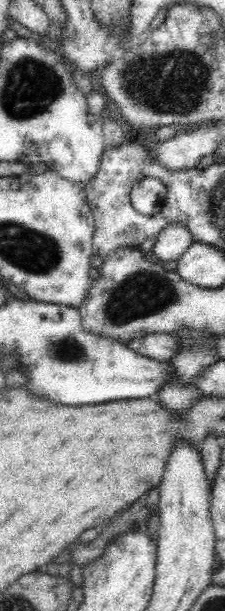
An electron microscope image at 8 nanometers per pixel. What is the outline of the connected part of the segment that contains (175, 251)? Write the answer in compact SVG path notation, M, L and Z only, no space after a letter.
M179 220L163 226L155 238L152 251L160 264L170 260L177 262L193 243L190 230Z

